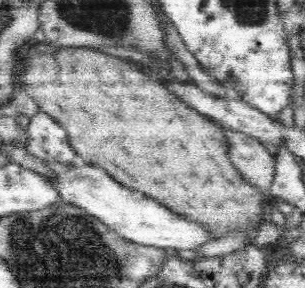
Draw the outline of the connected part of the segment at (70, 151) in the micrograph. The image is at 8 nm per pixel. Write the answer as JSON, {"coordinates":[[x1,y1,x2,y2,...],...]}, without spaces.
{"coordinates":[[37,111,28,125,30,142,26,147,28,153,43,159,62,160,72,163,76,150,71,145,66,128,46,111]]}

